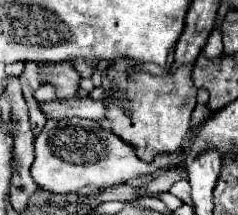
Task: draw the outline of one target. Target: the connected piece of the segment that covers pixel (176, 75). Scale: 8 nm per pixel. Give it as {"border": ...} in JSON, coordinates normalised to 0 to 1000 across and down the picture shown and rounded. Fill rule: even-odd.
{"border":[[[487,270],[487,288],[429,298],[420,326],[437,409],[429,474],[445,502],[445,558],[471,567],[471,605],[521,642],[521,660],[571,679],[571,716],[605,744],[639,744],[681,707],[748,698],[798,605],[798,540],[824,493],[824,400],[798,353],[807,307],[714,307],[689,353],[639,353],[588,335],[563,279]]]}

